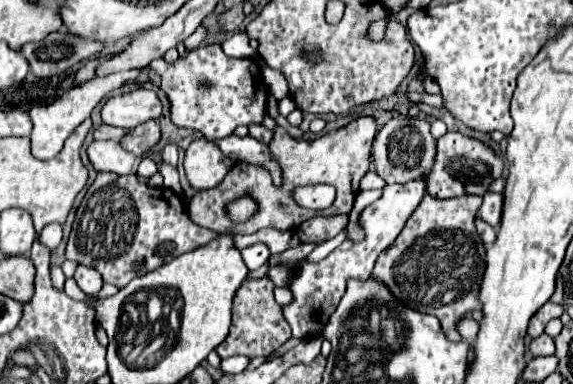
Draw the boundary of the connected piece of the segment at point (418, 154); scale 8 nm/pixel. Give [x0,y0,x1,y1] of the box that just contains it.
[372,117,436,183]

